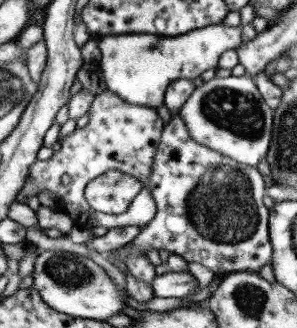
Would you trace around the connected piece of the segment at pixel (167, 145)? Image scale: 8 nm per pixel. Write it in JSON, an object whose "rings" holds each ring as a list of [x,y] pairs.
{"rings":[[[172,115],[168,122],[163,123],[152,158],[152,173],[144,181],[156,204],[154,217],[139,228],[139,234],[132,242],[125,243],[117,249],[121,261],[124,261],[133,247],[135,253],[145,255],[146,251],[168,251],[180,256],[188,263],[200,263],[210,269],[215,276],[223,276],[231,272],[250,272],[256,274],[260,267],[269,263],[271,245],[267,230],[269,211],[262,204],[265,194],[264,182],[256,167],[246,166],[225,156],[219,155],[201,143],[190,139],[181,116]]]}

